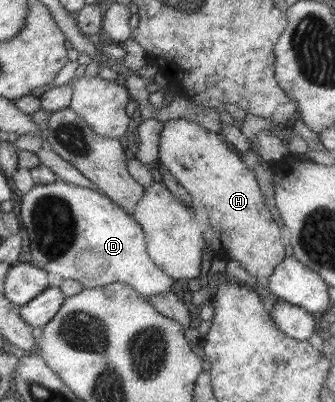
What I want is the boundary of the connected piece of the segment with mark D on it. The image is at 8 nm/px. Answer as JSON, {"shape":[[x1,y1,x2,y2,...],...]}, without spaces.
{"shape":[[61,181,35,184,21,195,19,218,21,229,27,232,29,240,29,263,37,268,43,268,45,272,53,272,65,280,77,281,85,289,111,283,125,283,144,298,167,291,180,292,175,280,161,272,149,258,144,234,135,220,97,190]]}

